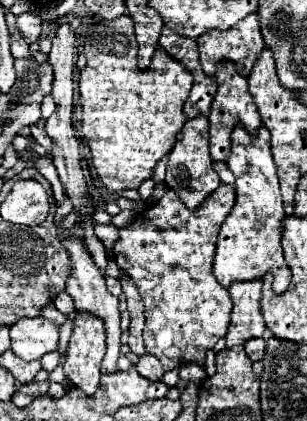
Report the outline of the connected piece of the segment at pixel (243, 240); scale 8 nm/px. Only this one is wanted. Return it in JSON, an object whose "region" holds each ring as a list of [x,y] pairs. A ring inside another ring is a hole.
{"region":[[[237,124],[231,134],[231,142],[233,148],[226,164],[235,174],[237,202],[225,224],[221,226],[213,272],[225,286],[235,280],[257,280],[263,278],[267,272],[273,272],[275,290],[277,294],[281,294],[291,282],[291,268],[287,266],[281,248],[281,220],[285,212],[279,194],[277,170],[271,156],[269,132],[265,126],[261,126],[255,134],[249,134],[243,124]]]}

